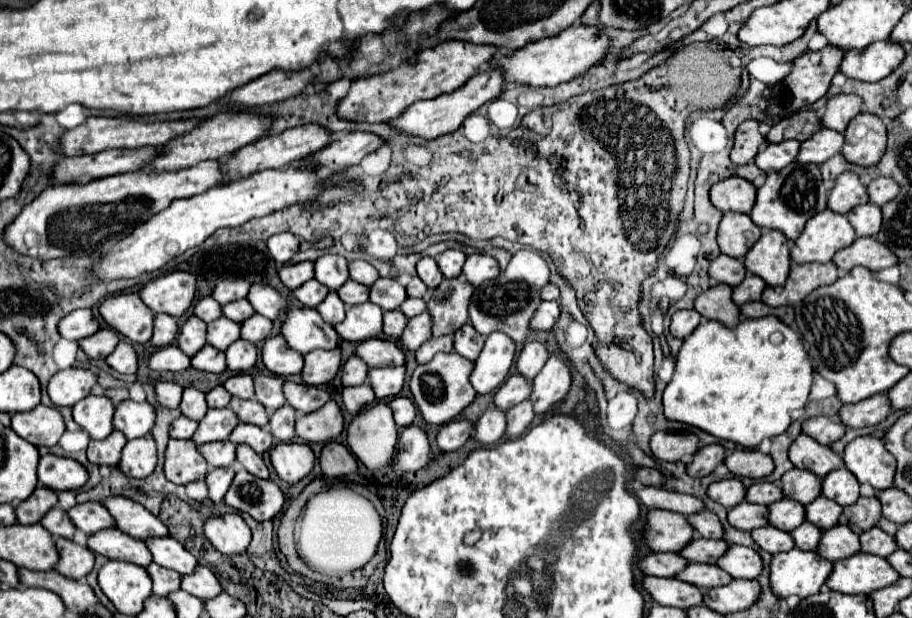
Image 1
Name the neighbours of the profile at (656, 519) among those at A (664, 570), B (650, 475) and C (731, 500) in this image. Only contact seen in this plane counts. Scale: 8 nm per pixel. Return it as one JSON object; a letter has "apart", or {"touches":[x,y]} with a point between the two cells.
{"A":{"touches":[666,552]},"B":"apart","C":"apart"}

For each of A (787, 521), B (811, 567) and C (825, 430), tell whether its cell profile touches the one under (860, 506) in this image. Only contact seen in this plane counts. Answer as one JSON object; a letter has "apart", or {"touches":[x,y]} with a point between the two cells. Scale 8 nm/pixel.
{"A":"apart","B":"apart","C":"apart"}

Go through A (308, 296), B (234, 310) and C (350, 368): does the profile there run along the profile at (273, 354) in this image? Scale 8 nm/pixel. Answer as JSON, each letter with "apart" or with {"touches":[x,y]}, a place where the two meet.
{"A":"apart","B":"apart","C":"apart"}

